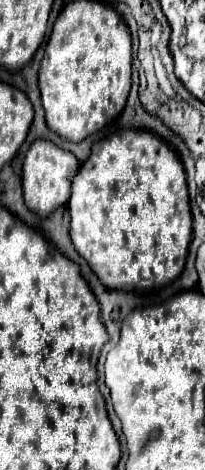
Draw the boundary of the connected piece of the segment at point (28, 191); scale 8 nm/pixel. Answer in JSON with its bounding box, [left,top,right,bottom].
[23,140,79,216]

